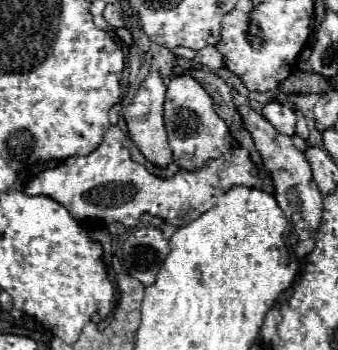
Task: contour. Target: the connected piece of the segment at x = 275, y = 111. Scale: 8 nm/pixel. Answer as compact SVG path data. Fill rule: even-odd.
M266 103L264 107L264 117L272 123L272 127L282 133L292 137L294 135L294 127L296 127L296 115L290 107L282 105L282 103Z

